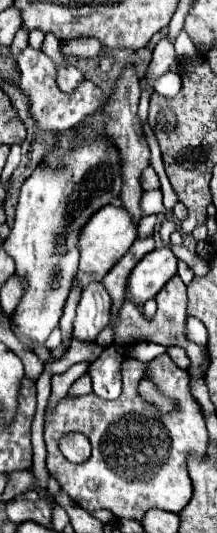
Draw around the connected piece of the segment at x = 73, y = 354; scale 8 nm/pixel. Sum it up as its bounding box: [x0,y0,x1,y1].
[44,338,104,374]

